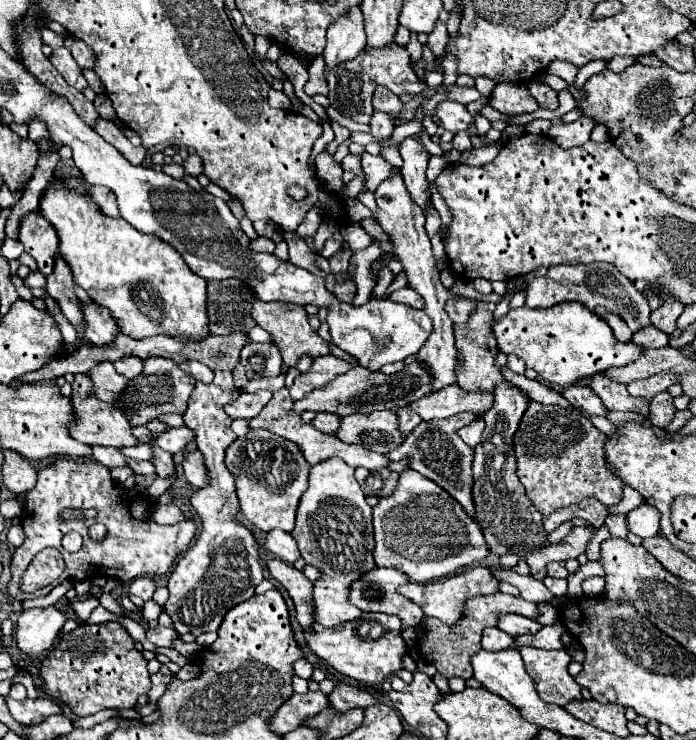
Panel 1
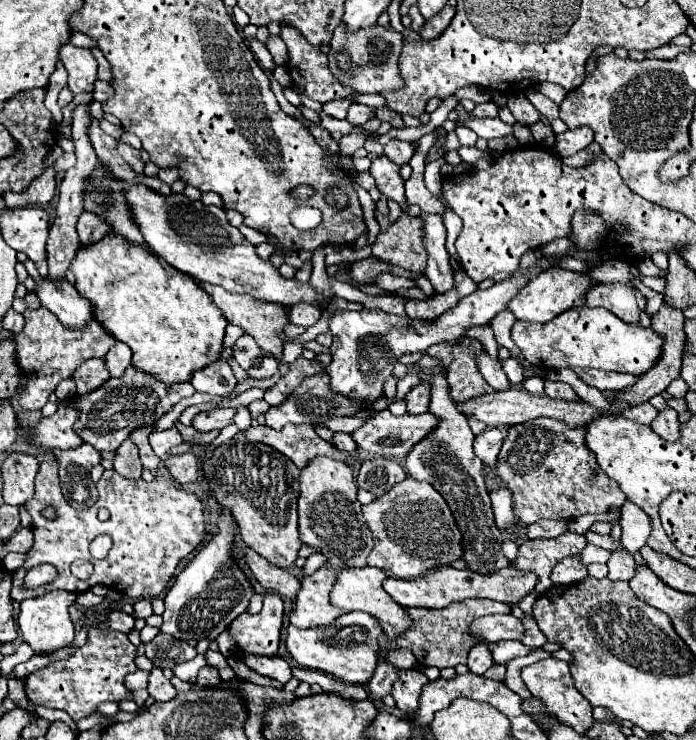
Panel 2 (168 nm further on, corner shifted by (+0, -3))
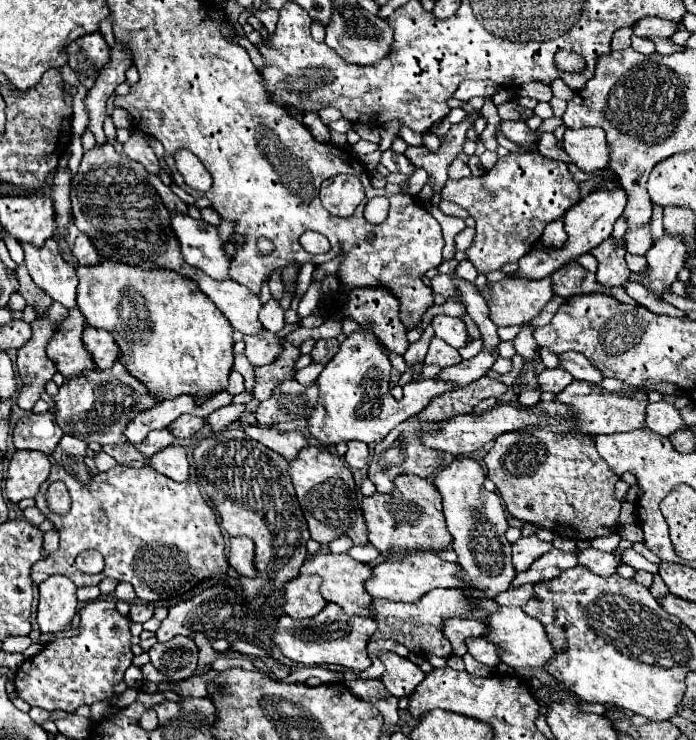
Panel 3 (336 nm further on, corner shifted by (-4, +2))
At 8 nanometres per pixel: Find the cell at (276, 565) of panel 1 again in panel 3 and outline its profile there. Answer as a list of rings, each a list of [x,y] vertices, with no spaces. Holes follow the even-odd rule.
[[[231,537],[227,561],[233,569],[237,569],[237,573],[251,577],[251,573],[253,573],[253,541],[249,537]]]

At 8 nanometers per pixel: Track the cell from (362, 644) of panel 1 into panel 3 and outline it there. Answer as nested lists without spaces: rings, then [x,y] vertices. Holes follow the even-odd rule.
[[[327,603],[321,613],[311,619],[293,621],[291,617],[279,615],[273,619],[273,631],[269,633],[275,647],[291,659],[295,665],[313,667],[313,665],[339,665],[353,671],[363,671],[371,665],[367,655],[367,641],[377,631],[377,623],[371,617],[349,617],[341,613],[339,605]]]

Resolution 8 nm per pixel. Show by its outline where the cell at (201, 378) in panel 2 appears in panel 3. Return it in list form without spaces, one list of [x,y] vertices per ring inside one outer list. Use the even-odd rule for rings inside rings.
[[[233,369],[233,373],[231,373],[231,377],[229,377],[229,389],[227,389],[231,395],[239,395],[239,393],[243,393],[245,391],[245,379],[243,379],[243,375],[241,373],[237,373],[235,369]]]

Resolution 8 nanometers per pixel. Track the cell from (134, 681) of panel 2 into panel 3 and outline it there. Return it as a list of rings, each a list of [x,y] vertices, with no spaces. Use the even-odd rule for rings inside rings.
[[[131,665],[131,667],[125,671],[125,683],[127,683],[127,687],[131,687],[131,689],[141,689],[141,685],[143,685],[143,673],[141,673],[141,669],[135,667],[135,665]]]

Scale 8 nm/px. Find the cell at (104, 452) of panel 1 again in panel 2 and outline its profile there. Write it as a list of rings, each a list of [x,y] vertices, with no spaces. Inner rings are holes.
[[[81,444],[75,450],[55,450],[55,456],[59,462],[59,476],[65,500],[77,510],[89,508],[91,502],[75,500],[75,490],[87,490],[87,474],[95,464],[101,462],[101,452],[89,444]]]

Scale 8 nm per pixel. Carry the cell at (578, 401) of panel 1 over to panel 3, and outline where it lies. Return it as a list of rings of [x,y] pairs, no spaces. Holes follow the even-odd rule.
[[[557,367],[557,369],[543,369],[537,377],[539,377],[541,389],[549,391],[553,395],[561,393],[573,381],[571,373],[565,373],[565,369],[561,369],[561,367]]]

